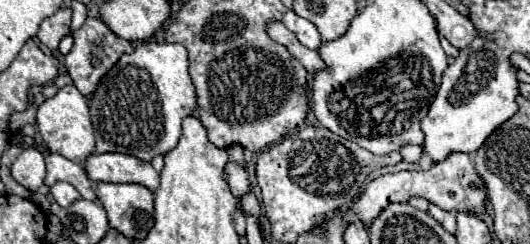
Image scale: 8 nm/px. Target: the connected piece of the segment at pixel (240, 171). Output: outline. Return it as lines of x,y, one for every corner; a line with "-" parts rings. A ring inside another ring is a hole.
229,162
227,168
225,168
225,172
227,172
229,188
231,188
231,192
233,192
237,198
241,198
243,194
247,194
247,192
253,188
253,186
251,186
251,180
249,180
249,174
247,174
245,168
241,168
239,164

